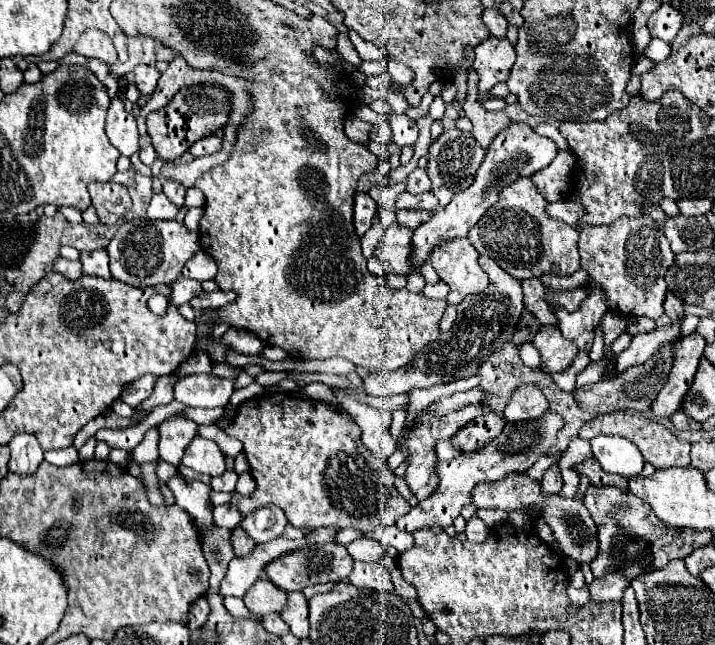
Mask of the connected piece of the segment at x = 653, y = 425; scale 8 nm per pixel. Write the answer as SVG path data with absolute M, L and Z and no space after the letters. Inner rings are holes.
M608 412L602 414L590 422L586 422L580 428L580 438L594 438L600 434L616 434L622 438L628 438L630 442L634 442L642 456L654 466L654 468L670 468L670 466L680 466L680 468L688 468L690 466L690 442L686 440L678 440L666 426L662 426L660 422L652 420L648 414L632 414L632 412Z

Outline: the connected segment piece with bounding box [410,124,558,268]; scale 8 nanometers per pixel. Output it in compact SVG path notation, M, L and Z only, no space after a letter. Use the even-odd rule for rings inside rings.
M510 124L506 130L502 130L494 140L492 146L488 146L486 150L486 158L482 162L482 166L478 168L474 182L470 188L462 190L460 194L456 194L452 198L452 202L444 208L438 208L432 218L416 228L414 236L412 236L412 254L410 254L410 262L412 266L420 268L432 254L432 248L438 242L444 240L454 240L454 238L466 238L470 228L484 216L484 212L496 202L496 192L508 184L512 184L516 178L520 176L532 176L534 172L546 168L554 156L556 156L558 148L556 144L546 138L546 136L538 136L530 126L526 124Z

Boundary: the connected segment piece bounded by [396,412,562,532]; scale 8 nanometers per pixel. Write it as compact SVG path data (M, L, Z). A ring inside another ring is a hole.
M544 414L538 420L532 422L518 422L518 424L506 424L502 434L494 438L486 448L474 452L474 454L464 454L454 460L444 460L436 464L436 472L440 478L436 494L432 498L418 502L406 516L400 516L396 526L402 532L416 532L426 526L452 526L454 520L460 516L458 510L462 510L464 504L470 504L470 492L478 482L490 482L490 480L500 480L512 472L526 472L540 456L548 454L548 448L556 440L556 432L562 428L562 418L558 414Z

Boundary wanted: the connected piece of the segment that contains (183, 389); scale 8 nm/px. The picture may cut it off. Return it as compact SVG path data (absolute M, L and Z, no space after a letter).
M193 374L174 382L174 398L186 406L226 406L233 392L234 383L231 380L215 375Z

